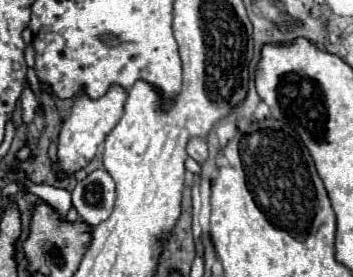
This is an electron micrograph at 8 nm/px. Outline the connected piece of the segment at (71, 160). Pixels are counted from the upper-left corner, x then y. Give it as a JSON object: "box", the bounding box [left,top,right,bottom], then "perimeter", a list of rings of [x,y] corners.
{"box":[57,84,127,176],"perimeter":[[[117,84],[109,86],[107,94],[97,98],[97,100],[89,98],[85,92],[77,94],[77,98],[73,102],[73,108],[71,108],[71,114],[63,120],[63,126],[61,126],[61,132],[59,132],[59,142],[57,142],[59,144],[59,150],[57,150],[59,162],[57,162],[57,166],[61,168],[59,176],[73,174],[73,172],[87,166],[87,162],[97,154],[99,142],[103,142],[107,138],[107,134],[121,120],[125,100],[127,100],[127,90],[117,86]]]}

